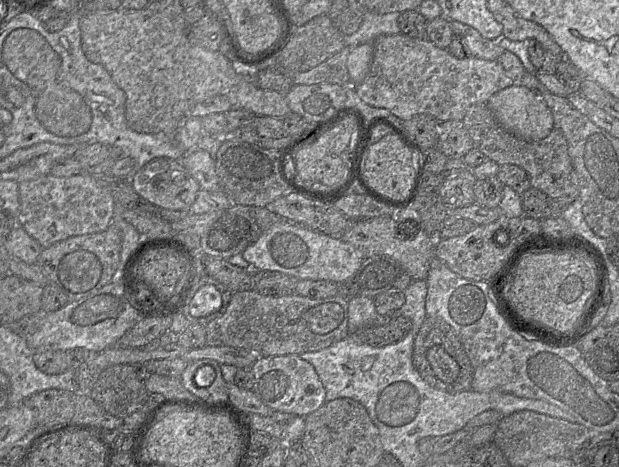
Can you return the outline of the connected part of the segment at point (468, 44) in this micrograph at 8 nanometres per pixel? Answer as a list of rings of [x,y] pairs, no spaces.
[[[450,21],[454,34],[458,36],[467,51],[467,56],[485,60],[498,60],[502,49],[497,41],[483,37],[475,28],[458,21]]]

